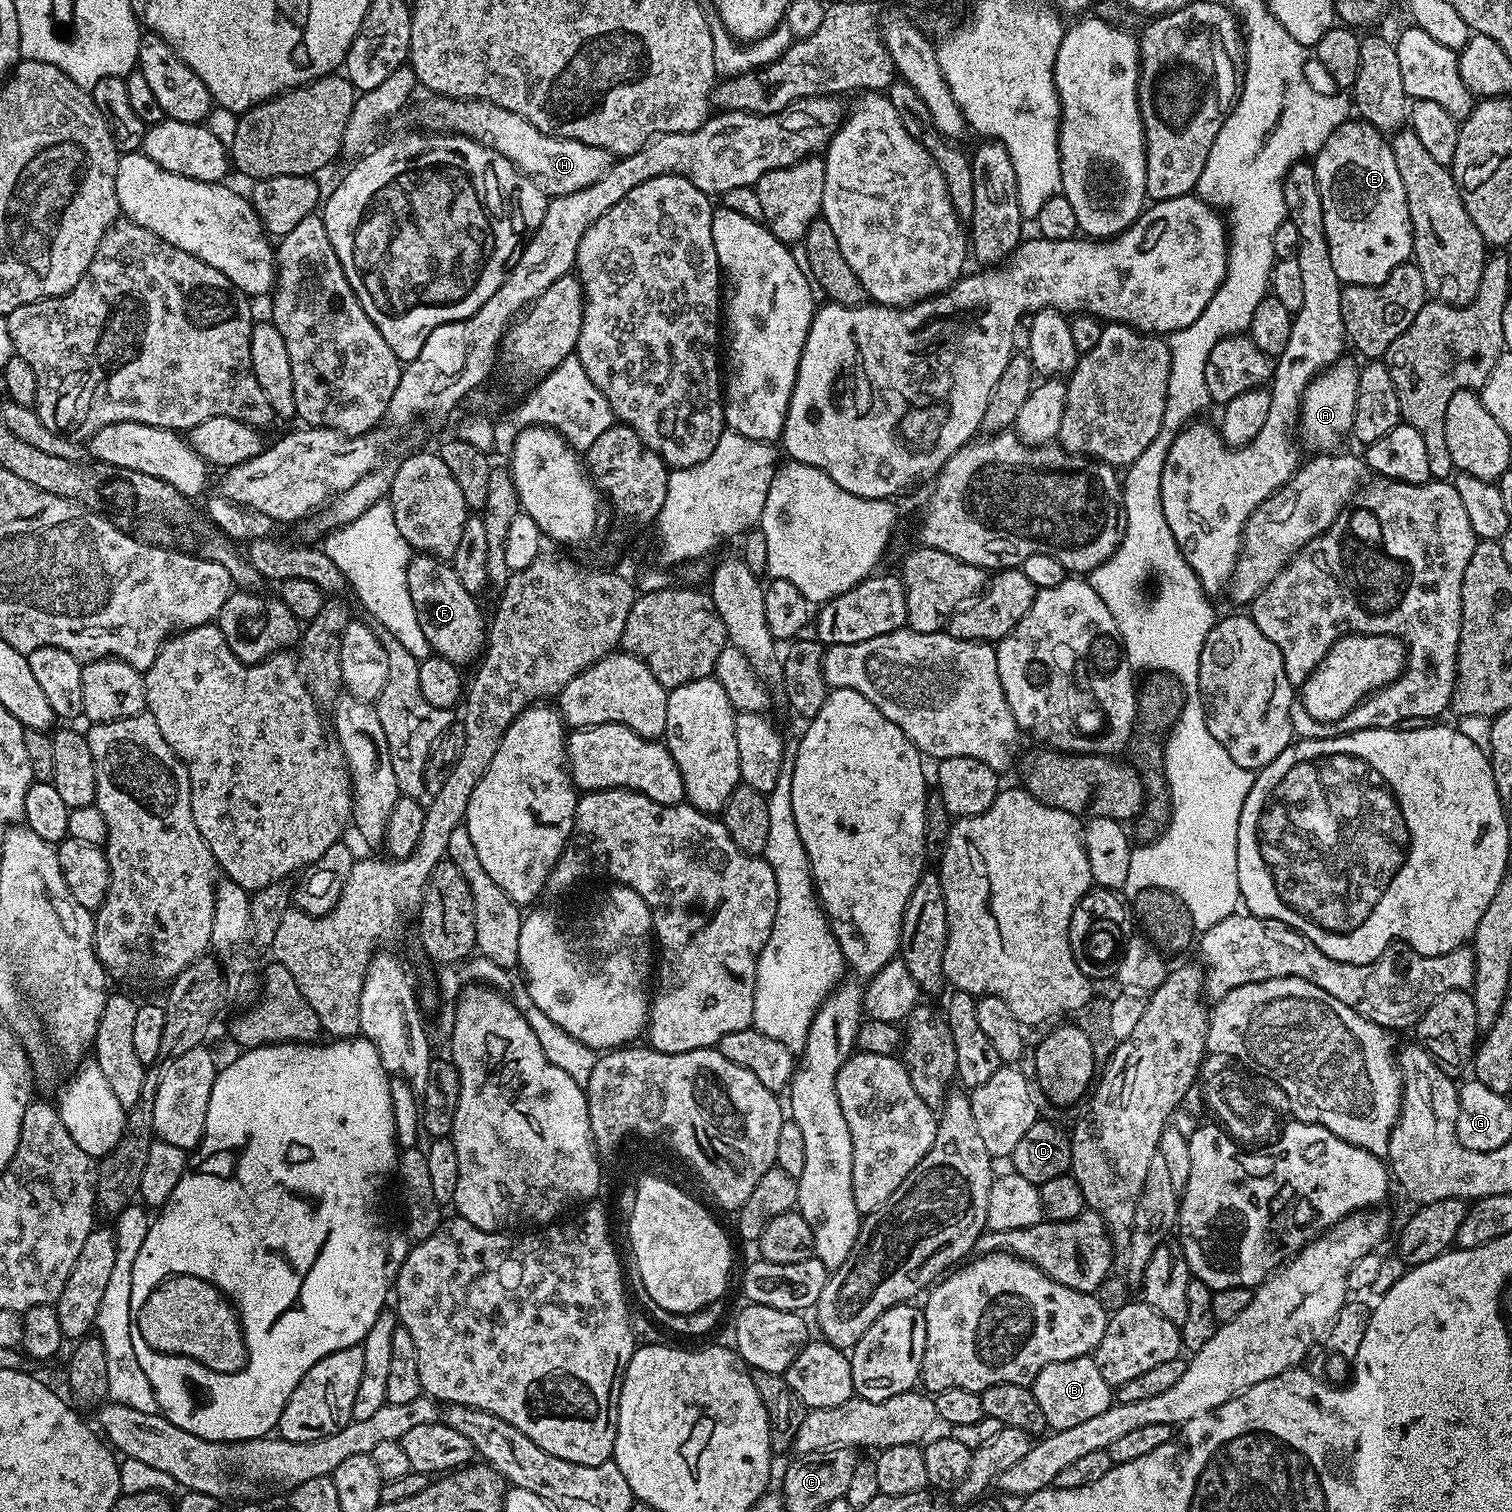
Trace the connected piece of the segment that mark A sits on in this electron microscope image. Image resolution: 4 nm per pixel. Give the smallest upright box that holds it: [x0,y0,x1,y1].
[1298,359,1360,454]

